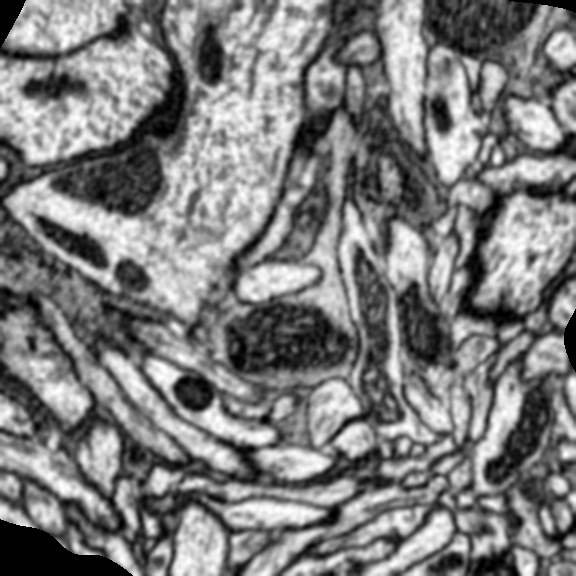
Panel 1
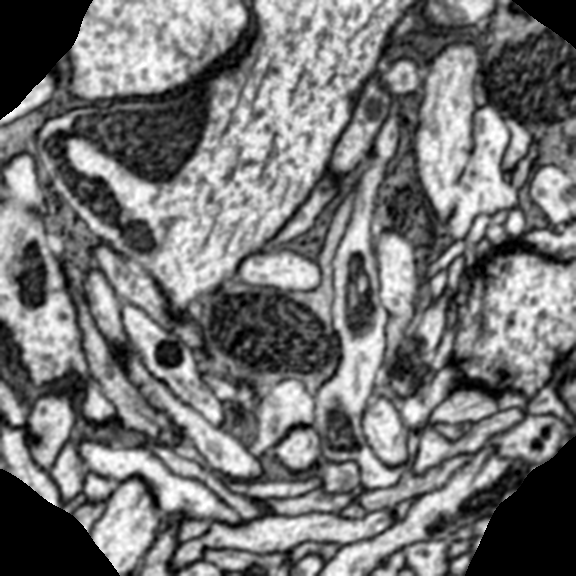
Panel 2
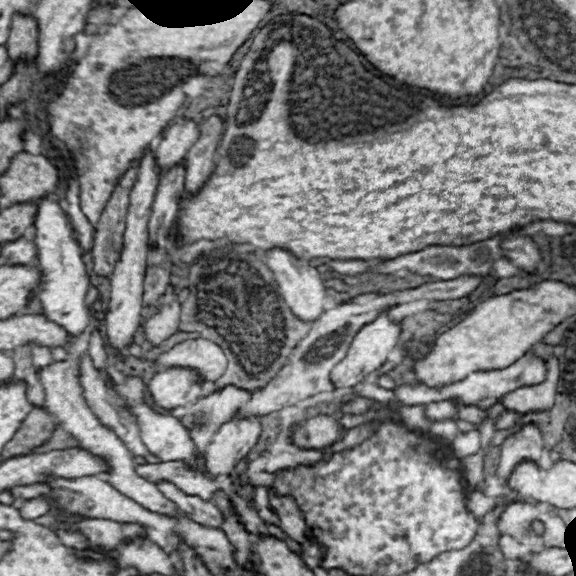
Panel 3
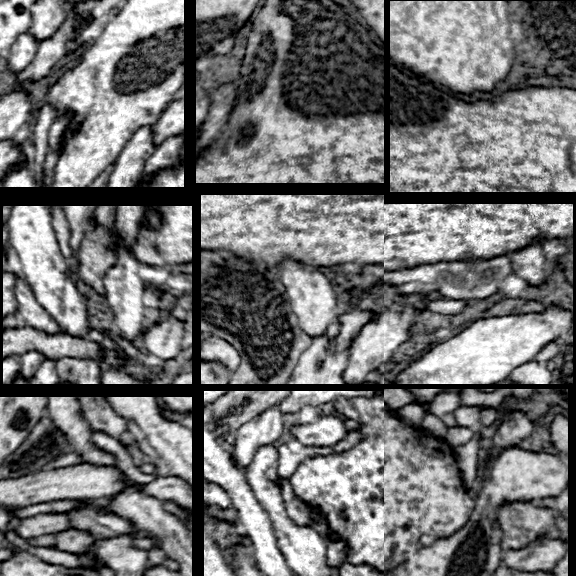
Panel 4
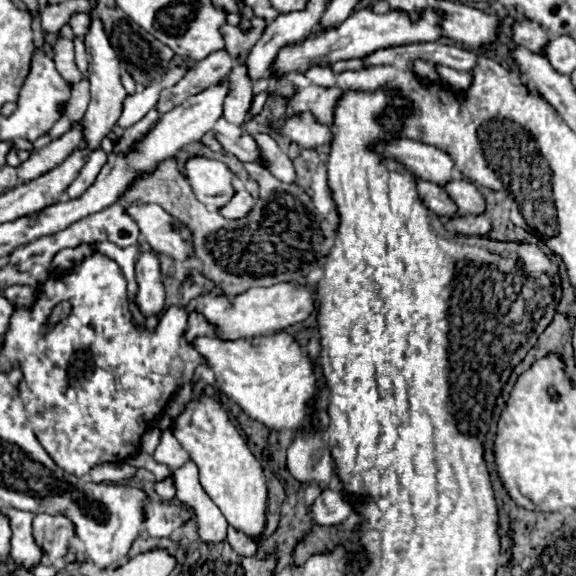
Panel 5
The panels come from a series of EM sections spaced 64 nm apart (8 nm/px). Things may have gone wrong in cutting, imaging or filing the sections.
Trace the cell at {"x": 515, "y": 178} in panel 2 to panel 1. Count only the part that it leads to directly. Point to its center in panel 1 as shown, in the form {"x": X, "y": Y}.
{"x": 494, "y": 77}

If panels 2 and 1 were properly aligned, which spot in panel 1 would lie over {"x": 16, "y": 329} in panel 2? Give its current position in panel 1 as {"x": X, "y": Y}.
{"x": 30, "y": 395}

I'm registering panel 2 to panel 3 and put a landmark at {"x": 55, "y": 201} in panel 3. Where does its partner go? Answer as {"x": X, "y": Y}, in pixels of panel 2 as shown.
{"x": 76, "y": 436}

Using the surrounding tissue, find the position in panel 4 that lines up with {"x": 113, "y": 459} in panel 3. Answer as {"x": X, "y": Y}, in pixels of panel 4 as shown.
{"x": 110, "y": 475}

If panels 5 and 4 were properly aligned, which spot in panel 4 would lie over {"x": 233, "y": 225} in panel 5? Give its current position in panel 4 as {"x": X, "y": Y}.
{"x": 247, "y": 352}

